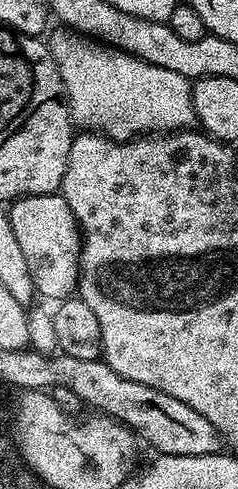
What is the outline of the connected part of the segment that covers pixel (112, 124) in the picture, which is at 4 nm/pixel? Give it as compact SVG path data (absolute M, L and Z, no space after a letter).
M59 30L63 32L52 31L50 33L51 40L49 39L49 47L51 49L51 57L55 59L55 65L59 67L59 76L63 80L63 90L65 93L65 99L67 101L68 109L71 113L71 119L76 125L80 124L80 129L94 130L96 133L102 134L110 138L110 140L118 140L120 142L124 140L134 140L137 136L144 134L166 134L168 132L177 132L180 130L187 130L196 123L195 111L193 110L193 98L191 97L191 85L192 81L186 80L181 74L176 74L174 70L165 70L165 66L153 66L149 62L144 60L138 60L135 56L131 56L127 52L121 52L118 50L112 50L107 46L97 46L94 48L91 44L82 44L82 39L73 38L72 33L67 30Z

